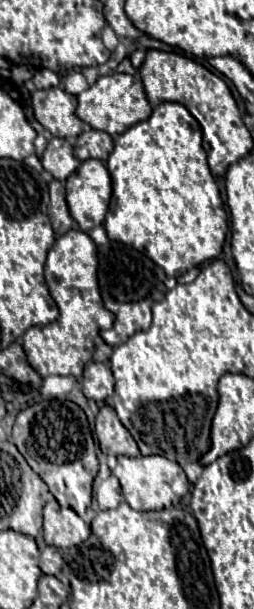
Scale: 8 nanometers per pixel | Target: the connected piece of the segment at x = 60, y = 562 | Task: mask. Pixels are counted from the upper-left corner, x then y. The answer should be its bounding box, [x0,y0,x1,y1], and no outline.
[39,547,65,575]

